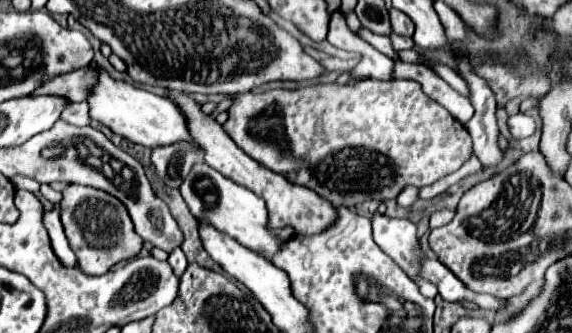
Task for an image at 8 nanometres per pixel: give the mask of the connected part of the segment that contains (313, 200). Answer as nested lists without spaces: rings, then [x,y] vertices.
[[[168,91],[168,99],[172,103],[176,103],[178,109],[182,111],[182,115],[186,117],[186,127],[188,127],[192,139],[198,145],[202,145],[204,161],[210,167],[214,167],[216,171],[220,171],[224,177],[232,179],[238,185],[244,185],[246,189],[250,189],[252,193],[256,193],[258,197],[262,197],[266,201],[268,225],[270,227],[280,229],[280,227],[292,225],[298,235],[310,235],[310,233],[318,233],[318,231],[326,229],[328,225],[332,225],[332,221],[336,219],[336,209],[326,199],[322,199],[318,193],[314,193],[306,187],[298,187],[298,185],[290,183],[286,177],[270,171],[268,167],[260,165],[258,161],[254,161],[252,157],[242,153],[242,149],[238,149],[238,145],[224,131],[224,127],[212,115],[206,115],[202,111],[202,105],[196,99],[192,99],[192,95],[178,93],[178,91]]]

